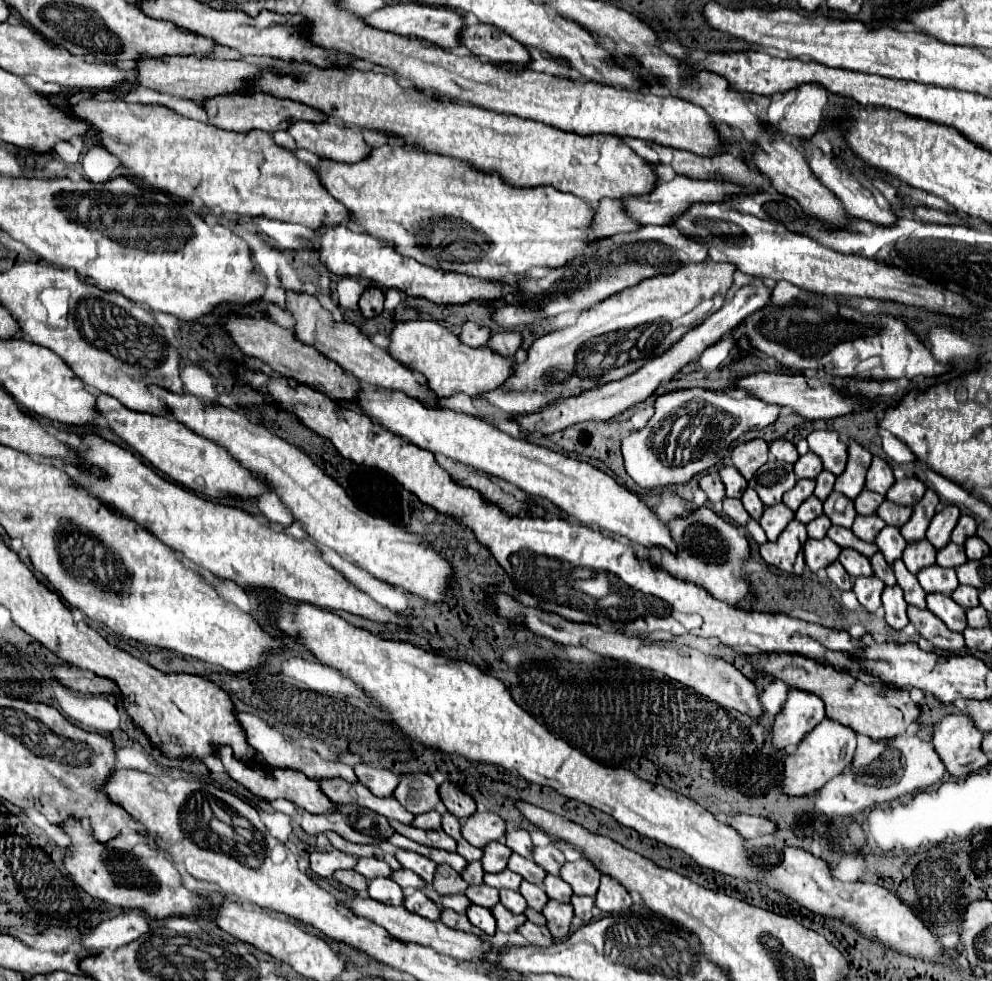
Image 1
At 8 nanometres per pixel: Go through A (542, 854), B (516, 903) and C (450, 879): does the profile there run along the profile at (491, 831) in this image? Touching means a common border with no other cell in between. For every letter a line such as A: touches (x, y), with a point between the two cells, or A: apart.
A: apart
B: apart
C: apart

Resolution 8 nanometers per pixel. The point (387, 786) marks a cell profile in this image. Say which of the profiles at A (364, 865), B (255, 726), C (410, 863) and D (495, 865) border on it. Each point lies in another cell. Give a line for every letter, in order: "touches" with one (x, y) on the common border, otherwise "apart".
A: apart
B: touches (355, 774)
C: apart
D: apart

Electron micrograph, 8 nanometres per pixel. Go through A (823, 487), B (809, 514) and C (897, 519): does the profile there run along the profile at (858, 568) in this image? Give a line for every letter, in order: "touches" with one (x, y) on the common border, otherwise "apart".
A: apart
B: apart
C: apart

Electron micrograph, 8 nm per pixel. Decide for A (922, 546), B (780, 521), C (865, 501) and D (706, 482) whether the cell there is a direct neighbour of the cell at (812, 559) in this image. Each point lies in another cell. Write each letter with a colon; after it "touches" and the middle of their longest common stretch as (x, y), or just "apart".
A: apart
B: apart
C: apart
D: apart

